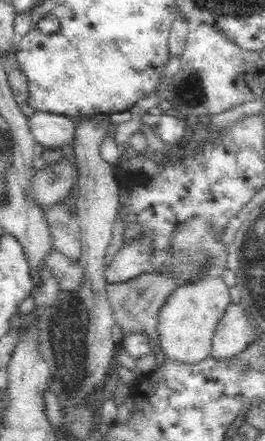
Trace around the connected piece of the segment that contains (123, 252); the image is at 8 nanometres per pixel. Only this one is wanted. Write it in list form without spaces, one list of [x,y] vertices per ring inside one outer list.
[[[138,236],[133,242],[126,242],[120,247],[104,271],[107,284],[126,282],[139,274],[153,272],[149,265],[151,244],[150,239]]]

